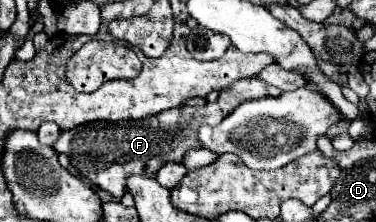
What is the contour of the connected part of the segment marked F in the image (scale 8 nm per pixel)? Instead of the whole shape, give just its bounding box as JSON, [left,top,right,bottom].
[54,79,268,197]

